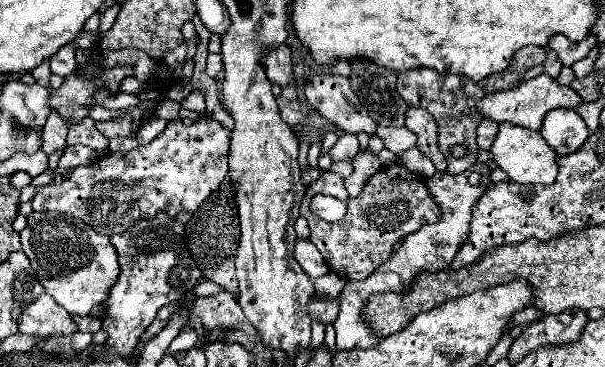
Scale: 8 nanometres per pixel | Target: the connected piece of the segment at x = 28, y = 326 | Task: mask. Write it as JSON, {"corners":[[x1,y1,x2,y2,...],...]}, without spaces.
{"corners":[[42,293,26,311,20,315,20,333,34,335,40,339,74,335,78,331,76,323,48,293]]}

